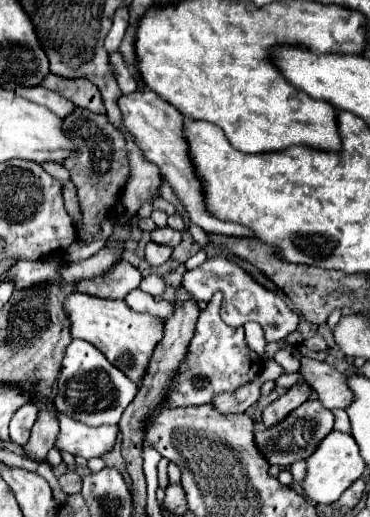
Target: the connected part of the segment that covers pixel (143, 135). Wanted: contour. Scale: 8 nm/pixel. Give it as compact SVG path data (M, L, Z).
M148 89L144 93L134 91L128 97L120 97L118 105L122 109L122 119L124 119L126 129L134 135L134 141L144 151L146 159L152 161L154 165L158 165L162 177L170 183L172 191L182 201L182 205L186 207L192 223L202 227L206 233L218 233L218 235L224 235L224 237L256 237L244 225L230 223L230 221L220 221L218 217L208 213L208 209L204 205L202 181L200 181L194 165L190 165L188 139L186 139L186 135L182 131L184 129L184 115L174 105L166 103L162 97L158 97L154 91L148 91Z

